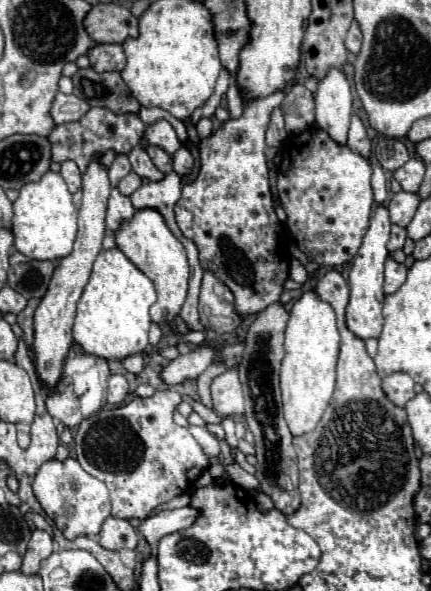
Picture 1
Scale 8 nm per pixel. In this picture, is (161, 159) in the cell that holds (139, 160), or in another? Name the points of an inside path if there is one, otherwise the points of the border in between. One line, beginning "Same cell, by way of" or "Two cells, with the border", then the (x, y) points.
Two cells, with the border (146, 149), (147, 154), (153, 161), (153, 164), (166, 175)

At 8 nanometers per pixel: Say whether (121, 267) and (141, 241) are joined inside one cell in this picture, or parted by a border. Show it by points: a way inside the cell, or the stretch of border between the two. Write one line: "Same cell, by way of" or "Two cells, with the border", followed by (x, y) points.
Two cells, with the border (117, 247), (154, 284), (157, 299), (153, 306), (151, 306), (149, 312), (152, 323)

